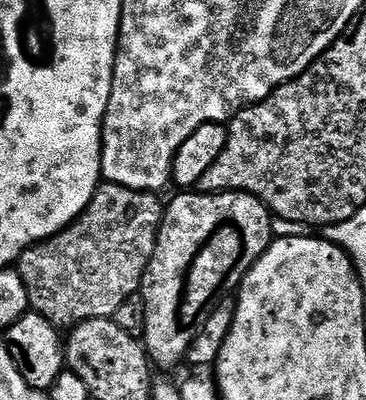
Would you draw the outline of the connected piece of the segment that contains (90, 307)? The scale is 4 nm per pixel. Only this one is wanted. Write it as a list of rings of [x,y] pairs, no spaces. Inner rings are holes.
[[[101,185],[97,187],[93,193],[88,208],[75,219],[69,227],[59,231],[51,239],[43,239],[40,243],[34,244],[32,247],[26,248],[18,260],[18,270],[22,281],[26,285],[26,293],[31,310],[37,311],[42,317],[46,317],[50,322],[55,323],[57,328],[68,329],[82,321],[90,321],[91,319],[110,319],[117,313],[116,310],[127,301],[131,295],[135,296],[139,292],[143,281],[143,273],[148,267],[151,255],[155,251],[156,234],[159,232],[160,223],[163,221],[165,204],[160,203],[161,196],[150,191],[135,191],[129,187],[117,187],[115,185]]]

